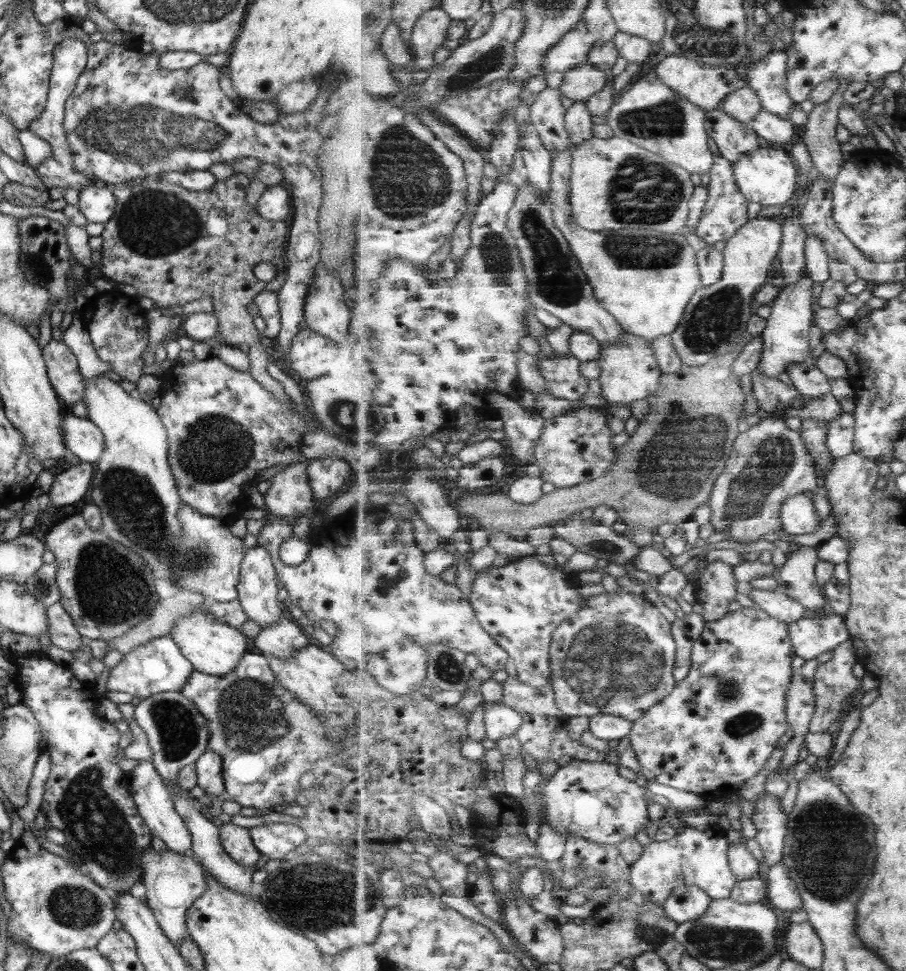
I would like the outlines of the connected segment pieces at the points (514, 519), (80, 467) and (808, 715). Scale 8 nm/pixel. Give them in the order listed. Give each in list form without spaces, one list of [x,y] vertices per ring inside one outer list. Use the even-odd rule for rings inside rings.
[[[745,338],[745,342],[741,341],[726,355],[717,356],[717,358],[714,358],[710,363],[704,364],[703,366],[682,364],[680,371],[677,373],[663,373],[658,390],[647,399],[650,411],[644,416],[644,419],[639,422],[637,430],[630,435],[628,441],[624,445],[619,445],[617,447],[615,466],[608,472],[608,474],[606,474],[606,476],[602,476],[602,478],[597,478],[586,483],[578,484],[574,487],[555,488],[554,491],[544,494],[539,500],[537,500],[537,502],[531,504],[521,504],[515,502],[507,493],[477,493],[477,495],[471,494],[470,496],[464,498],[458,495],[456,499],[452,500],[454,506],[457,508],[457,510],[459,510],[459,512],[461,512],[461,514],[464,514],[465,519],[470,521],[472,528],[485,530],[485,532],[489,534],[497,532],[507,532],[509,534],[513,534],[521,530],[528,532],[529,530],[535,530],[546,525],[551,525],[557,521],[564,521],[569,517],[579,514],[579,512],[581,510],[585,510],[585,508],[594,509],[602,504],[615,508],[615,510],[617,510],[619,513],[621,521],[625,523],[628,528],[633,528],[640,525],[645,528],[655,530],[658,526],[667,523],[679,527],[682,523],[685,523],[691,519],[693,512],[695,512],[695,510],[697,510],[701,504],[705,504],[710,500],[711,493],[714,490],[715,481],[724,471],[727,461],[733,452],[734,442],[742,433],[743,426],[739,420],[739,414],[741,414],[741,412],[743,412],[743,408],[745,408],[745,392],[743,392],[743,388],[741,388],[741,384],[739,384],[739,377],[735,374],[734,362],[741,354],[741,351],[744,349],[744,346],[747,343],[749,343],[749,338]]]
[[[79,462],[55,475],[42,501],[61,507],[74,504],[89,488],[93,469],[93,464]]]
[[[796,671],[794,676],[792,677],[792,683],[787,691],[786,703],[785,703],[786,713],[787,713],[787,724],[789,725],[790,730],[794,732],[793,738],[785,745],[784,748],[784,756],[781,760],[781,763],[778,768],[776,768],[771,773],[777,773],[778,770],[786,770],[788,766],[795,766],[797,762],[799,762],[799,756],[801,756],[801,748],[803,748],[803,744],[806,744],[806,736],[810,732],[810,724],[813,718],[813,715],[816,711],[816,696],[814,695],[814,687],[812,687],[809,683],[805,682],[805,678],[803,678],[803,674],[799,671]]]

